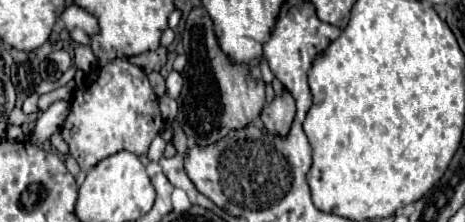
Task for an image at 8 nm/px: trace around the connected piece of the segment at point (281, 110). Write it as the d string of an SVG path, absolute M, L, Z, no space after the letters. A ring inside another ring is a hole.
M285 92L281 98L275 98L261 112L261 122L267 126L267 132L277 136L289 134L293 118L295 118L295 100L289 92Z

